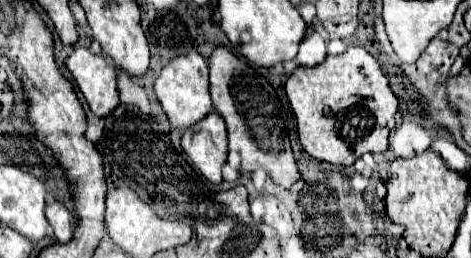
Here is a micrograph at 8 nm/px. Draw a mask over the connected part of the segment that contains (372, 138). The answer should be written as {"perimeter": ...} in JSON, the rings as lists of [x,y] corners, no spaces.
{"perimeter":[[[348,46],[344,54],[326,56],[322,64],[316,64],[312,68],[308,66],[296,68],[286,80],[286,94],[298,122],[300,142],[312,158],[336,166],[350,166],[364,152],[384,152],[388,148],[388,134],[394,128],[398,98],[390,90],[388,78],[384,76],[378,60],[362,46]]]}

